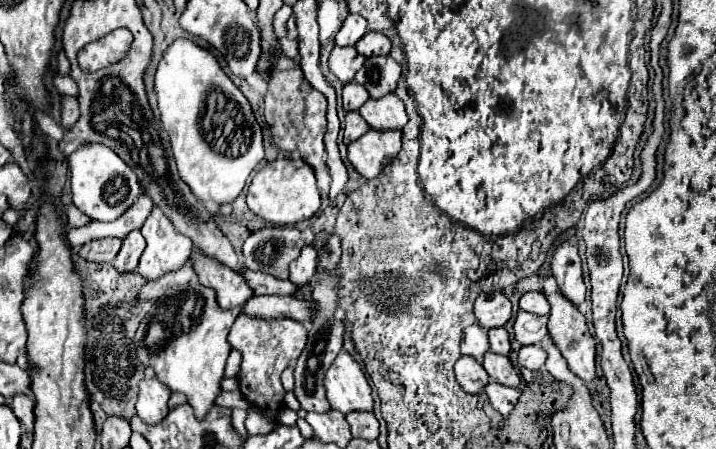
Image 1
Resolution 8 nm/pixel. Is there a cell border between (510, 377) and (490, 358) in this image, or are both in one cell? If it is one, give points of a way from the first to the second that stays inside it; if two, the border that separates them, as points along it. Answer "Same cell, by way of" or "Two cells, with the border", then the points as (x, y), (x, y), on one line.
Same cell, by way of (504, 364)

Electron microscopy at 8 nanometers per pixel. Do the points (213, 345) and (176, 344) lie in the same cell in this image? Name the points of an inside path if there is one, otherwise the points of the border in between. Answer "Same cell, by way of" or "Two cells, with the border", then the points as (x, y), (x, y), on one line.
Same cell, by way of (195, 345)

